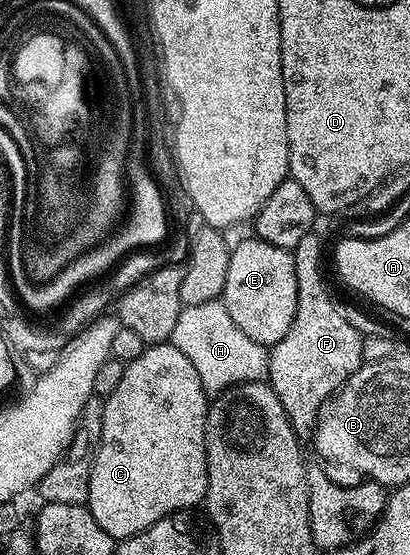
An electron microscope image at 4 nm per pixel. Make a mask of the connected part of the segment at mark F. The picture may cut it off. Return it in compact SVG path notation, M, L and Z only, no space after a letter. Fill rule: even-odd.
M311 231L299 239L299 243L292 249L295 259L295 279L297 280L297 310L291 331L279 339L269 349L269 376L267 384L279 395L279 403L283 403L285 413L293 425L293 430L298 438L305 439L312 434L317 418L321 416L328 400L334 396L343 386L345 381L355 371L360 369L362 334L357 334L357 329L337 310L329 289L325 286L325 277L321 274L321 237L317 231Z

